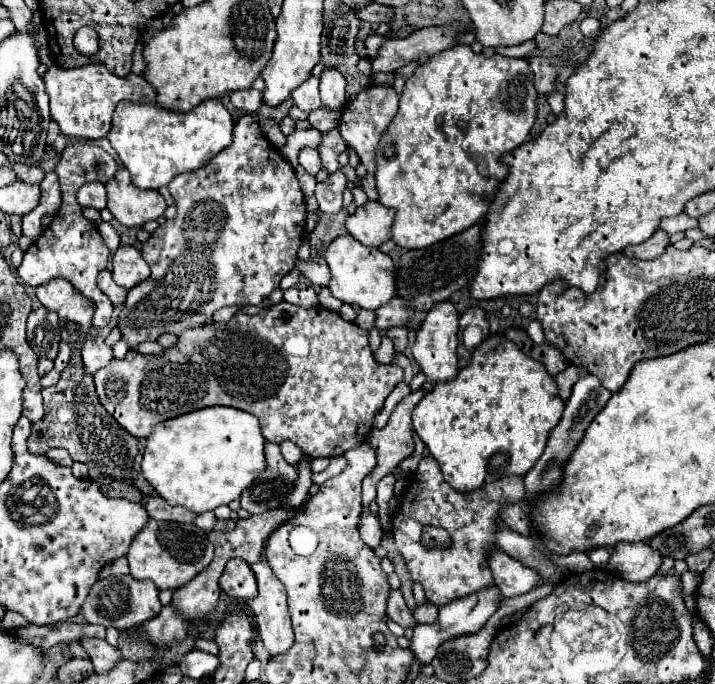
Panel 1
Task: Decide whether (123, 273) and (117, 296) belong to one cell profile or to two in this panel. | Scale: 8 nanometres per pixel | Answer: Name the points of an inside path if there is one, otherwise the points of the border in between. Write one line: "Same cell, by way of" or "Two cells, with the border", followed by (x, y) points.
Two cells, with the border (112, 272), (114, 282), (116, 282), (118, 286), (122, 286), (122, 288), (126, 288), (126, 290), (129, 291)

